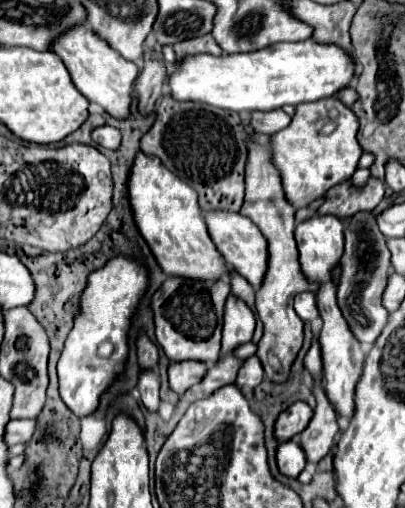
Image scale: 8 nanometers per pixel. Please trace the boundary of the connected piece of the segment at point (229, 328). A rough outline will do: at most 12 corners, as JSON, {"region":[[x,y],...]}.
{"region":[[229,294],[223,316],[221,354],[249,342],[255,312]]}

